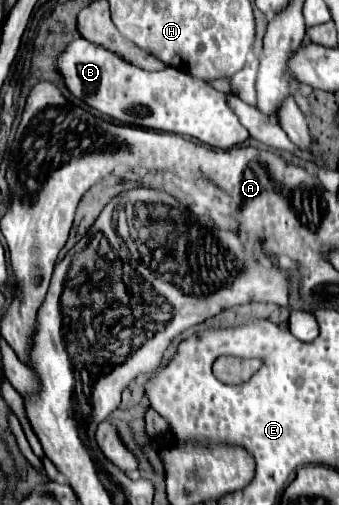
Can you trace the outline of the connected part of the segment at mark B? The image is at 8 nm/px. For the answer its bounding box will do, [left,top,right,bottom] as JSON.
[56,38,250,148]

